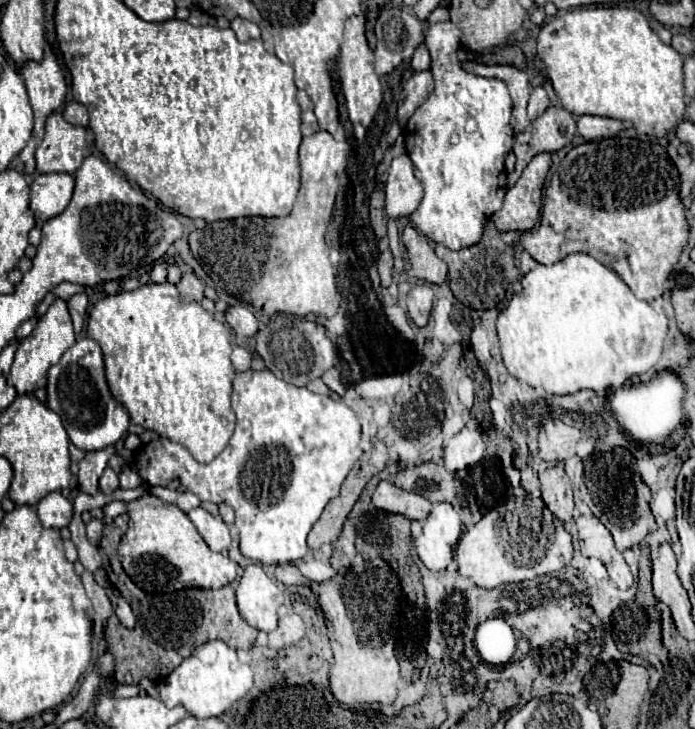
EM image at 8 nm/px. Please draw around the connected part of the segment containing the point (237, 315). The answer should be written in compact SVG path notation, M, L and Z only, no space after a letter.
M231 305L225 313L225 319L231 325L231 329L243 337L253 337L259 329L255 315L245 305Z

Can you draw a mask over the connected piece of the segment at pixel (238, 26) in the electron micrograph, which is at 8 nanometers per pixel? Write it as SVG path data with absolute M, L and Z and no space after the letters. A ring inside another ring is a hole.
M235 17L231 21L231 29L235 31L239 41L249 41L249 39L261 39L261 31L255 23L243 19L243 17Z

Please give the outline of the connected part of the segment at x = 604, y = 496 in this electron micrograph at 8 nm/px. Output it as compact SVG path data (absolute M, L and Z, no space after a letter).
M615 447L613 451L593 453L585 461L585 487L591 495L587 505L591 507L593 515L609 529L609 533L615 539L615 547L619 551L639 545L647 537L647 533L655 529L655 519L649 509L651 491L641 481L635 457L627 449Z

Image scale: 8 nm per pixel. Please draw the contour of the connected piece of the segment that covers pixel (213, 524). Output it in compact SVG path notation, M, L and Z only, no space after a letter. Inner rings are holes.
M201 507L189 511L187 515L211 551L225 553L229 549L231 535L229 535L229 527L223 523L223 519L215 519L209 511L205 511Z

